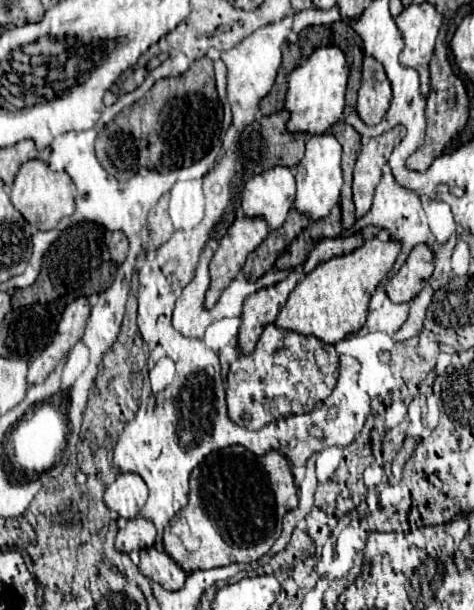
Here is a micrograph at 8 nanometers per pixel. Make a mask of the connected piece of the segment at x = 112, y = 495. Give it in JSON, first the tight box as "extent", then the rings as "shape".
{"extent":[104,474,148,518],"shape":[[[120,474],[104,494],[104,504],[116,512],[120,518],[136,518],[140,508],[148,498],[148,488],[144,480],[136,474]]]}

